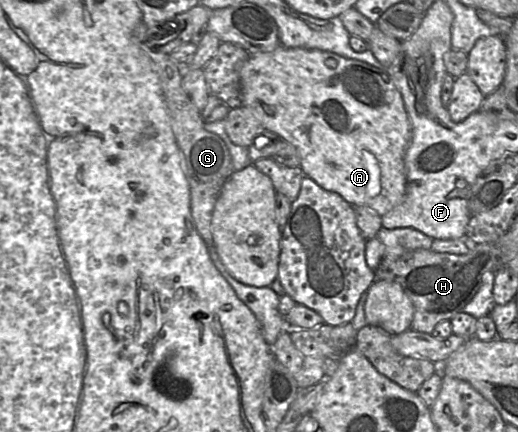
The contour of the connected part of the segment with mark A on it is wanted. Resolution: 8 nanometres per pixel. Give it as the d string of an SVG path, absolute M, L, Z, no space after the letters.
M279 45L270 52L256 53L248 57L240 71L242 87L242 106L250 108L264 129L276 133L280 139L293 145L300 156L300 167L304 174L320 187L342 196L352 206L367 206L381 217L399 205L406 191L405 153L412 136L412 125L403 98L385 68L376 68L365 62L348 59L329 51L305 48L286 48Z

